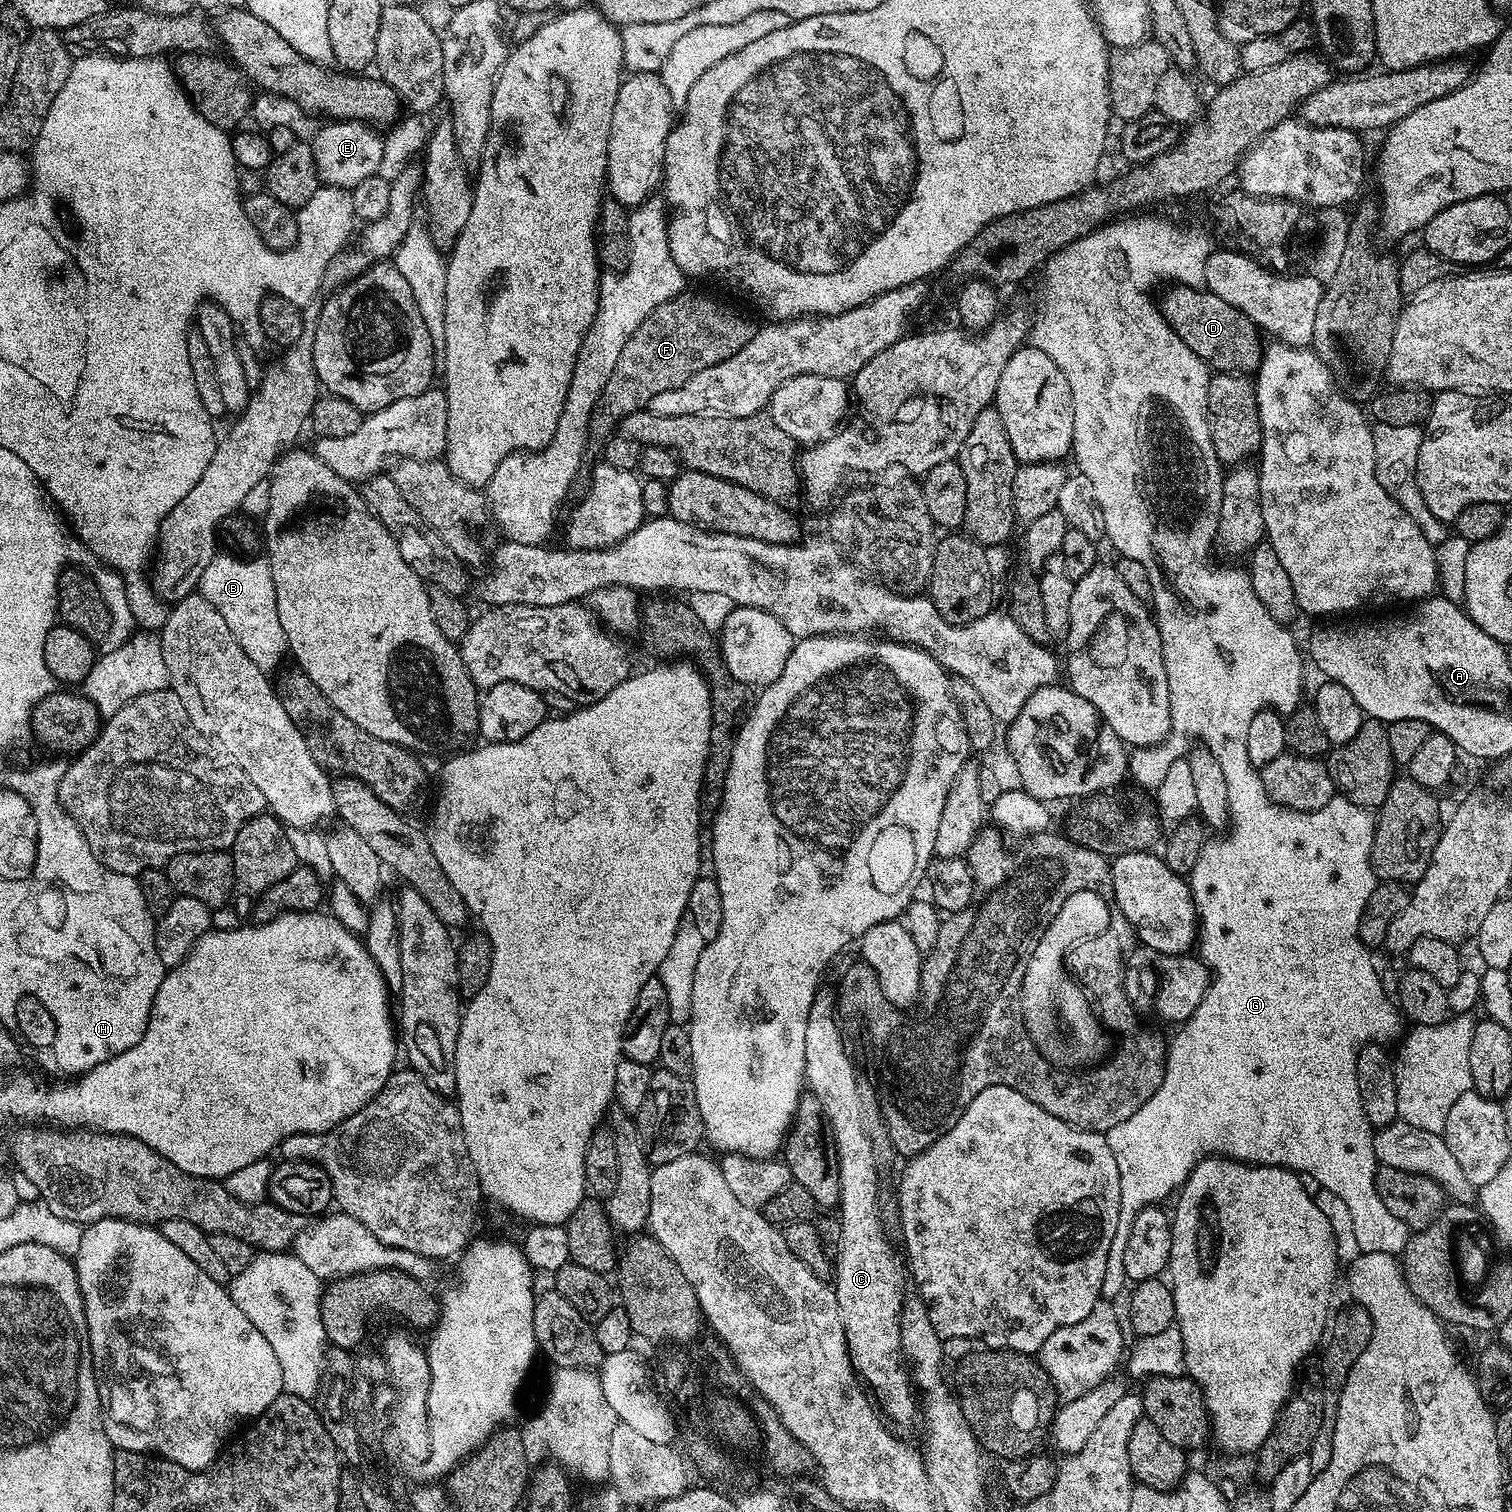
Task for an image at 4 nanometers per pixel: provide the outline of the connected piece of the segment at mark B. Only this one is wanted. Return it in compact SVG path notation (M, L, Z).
M218 554L212 559L210 566L202 570L202 578L198 585L199 595L204 596L206 602L210 602L210 606L214 606L218 614L222 614L222 618L226 618L226 626L230 626L230 634L234 634L238 646L246 650L246 658L250 658L250 662L254 662L254 666L258 666L264 672L275 673L275 668L283 662L284 656L286 660L289 651L282 622L278 622L278 602L274 594L274 578L270 566L264 558L237 558L232 554L227 555Z

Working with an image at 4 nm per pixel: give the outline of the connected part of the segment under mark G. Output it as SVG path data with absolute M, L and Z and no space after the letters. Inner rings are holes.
M1246 750L1236 752L1232 756L1232 764L1240 772L1237 780L1226 780L1229 794L1230 831L1227 838L1232 842L1232 848L1240 848L1240 852L1232 852L1228 856L1228 848L1224 848L1220 838L1209 839L1200 852L1198 862L1194 862L1194 870L1187 877L1187 884L1192 889L1193 902L1196 904L1196 914L1199 917L1198 956L1203 960L1211 972L1211 984L1201 1000L1201 1004L1194 1010L1191 1017L1179 1025L1177 1034L1168 1044L1168 1056L1164 1059L1164 1077L1158 1090L1126 1122L1118 1122L1106 1134L1110 1142L1110 1150L1114 1150L1114 1158L1118 1162L1118 1178L1122 1182L1122 1206L1118 1210L1118 1230L1114 1234L1114 1242L1110 1242L1110 1254L1106 1258L1106 1274L1102 1274L1100 1295L1105 1301L1115 1301L1115 1296L1123 1290L1124 1284L1129 1283L1126 1266L1122 1266L1122 1254L1126 1250L1126 1238L1130 1238L1130 1226L1134 1218L1144 1208L1159 1205L1168 1195L1184 1187L1186 1178L1194 1170L1198 1161L1206 1156L1227 1156L1229 1160L1239 1160L1241 1164L1269 1164L1279 1168L1288 1168L1291 1172L1303 1174L1316 1186L1330 1190L1330 1194L1338 1194L1342 1202L1350 1210L1350 1218L1354 1218L1354 1235L1361 1252L1374 1254L1390 1254L1396 1256L1403 1253L1410 1235L1408 1225L1404 1224L1382 1202L1376 1193L1376 1170L1378 1161L1372 1150L1373 1129L1362 1110L1362 1102L1358 1094L1358 1074L1356 1073L1356 1056L1364 1044L1380 1044L1384 1040L1395 1041L1401 1035L1401 1013L1397 1005L1384 993L1384 984L1376 973L1376 964L1372 961L1369 945L1360 940L1360 918L1364 913L1366 902L1378 883L1378 877L1372 868L1372 839L1376 829L1376 816L1369 809L1358 806L1354 802L1343 798L1334 798L1326 802L1316 812L1303 812L1296 816L1298 810L1283 808L1276 804L1266 794L1264 783L1259 771L1253 769ZM1280 848L1302 849L1301 864L1252 864L1252 868L1228 868L1228 864L1240 864L1240 860L1280 860Z

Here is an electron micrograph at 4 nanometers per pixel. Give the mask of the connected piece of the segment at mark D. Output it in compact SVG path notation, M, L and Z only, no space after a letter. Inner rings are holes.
M1172 284L1163 289L1164 297L1158 300L1166 322L1179 332L1183 342L1202 358L1209 369L1217 373L1252 374L1260 367L1262 333L1254 321L1246 318L1230 302L1222 302L1218 294L1187 284Z

